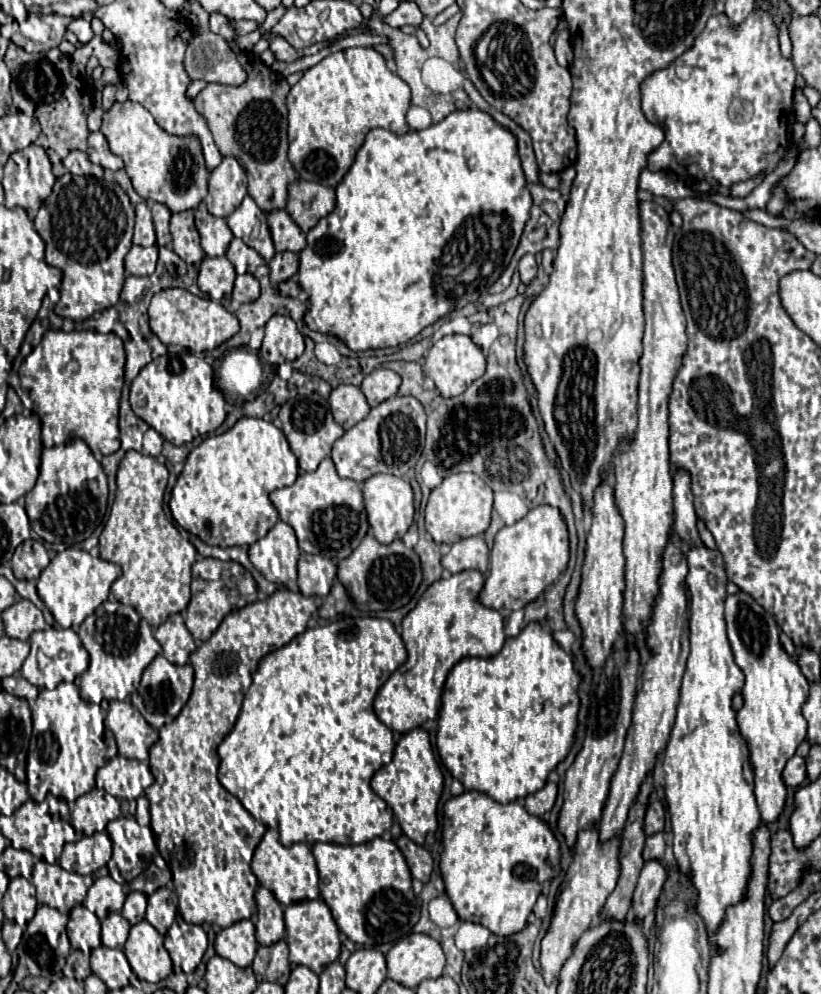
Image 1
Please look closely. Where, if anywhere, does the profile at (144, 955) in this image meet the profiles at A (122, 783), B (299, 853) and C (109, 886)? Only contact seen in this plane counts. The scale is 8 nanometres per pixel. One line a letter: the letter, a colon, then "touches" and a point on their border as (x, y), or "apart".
A: apart
B: apart
C: apart

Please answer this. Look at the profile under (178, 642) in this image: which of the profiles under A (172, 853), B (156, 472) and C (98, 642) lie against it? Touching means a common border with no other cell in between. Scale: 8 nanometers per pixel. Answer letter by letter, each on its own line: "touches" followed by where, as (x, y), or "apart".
A: touches (191, 653)
B: touches (167, 618)
C: touches (156, 640)

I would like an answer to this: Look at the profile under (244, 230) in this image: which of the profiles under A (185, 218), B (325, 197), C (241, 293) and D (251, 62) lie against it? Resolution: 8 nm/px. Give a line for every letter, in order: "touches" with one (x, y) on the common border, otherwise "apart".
A: apart
B: apart
C: apart
D: touches (255, 202)

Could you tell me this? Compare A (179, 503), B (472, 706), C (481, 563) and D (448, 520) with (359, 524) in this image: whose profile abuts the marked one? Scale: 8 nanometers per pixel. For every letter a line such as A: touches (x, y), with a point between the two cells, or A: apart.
A: touches (279, 488)
B: apart
C: apart
D: apart

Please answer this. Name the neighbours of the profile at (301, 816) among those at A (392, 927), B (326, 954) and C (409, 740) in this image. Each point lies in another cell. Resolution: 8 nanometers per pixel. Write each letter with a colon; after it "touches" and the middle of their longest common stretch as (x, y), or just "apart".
A: touches (347, 844)
B: apart
C: touches (373, 774)

